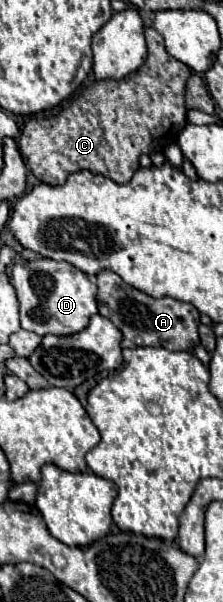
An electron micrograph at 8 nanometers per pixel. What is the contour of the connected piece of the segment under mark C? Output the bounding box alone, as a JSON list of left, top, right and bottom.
[19,28,191,186]

